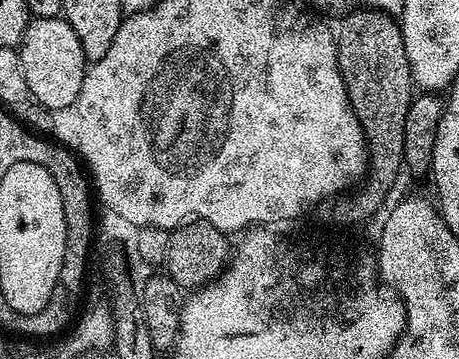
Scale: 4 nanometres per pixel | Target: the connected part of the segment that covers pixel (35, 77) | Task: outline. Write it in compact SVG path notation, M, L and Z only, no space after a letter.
M59 16L32 19L17 51L21 58L21 71L25 74L25 86L32 101L35 99L37 103L44 104L47 110L54 110L69 106L69 102L81 94L81 82L87 73L89 61L67 19Z

